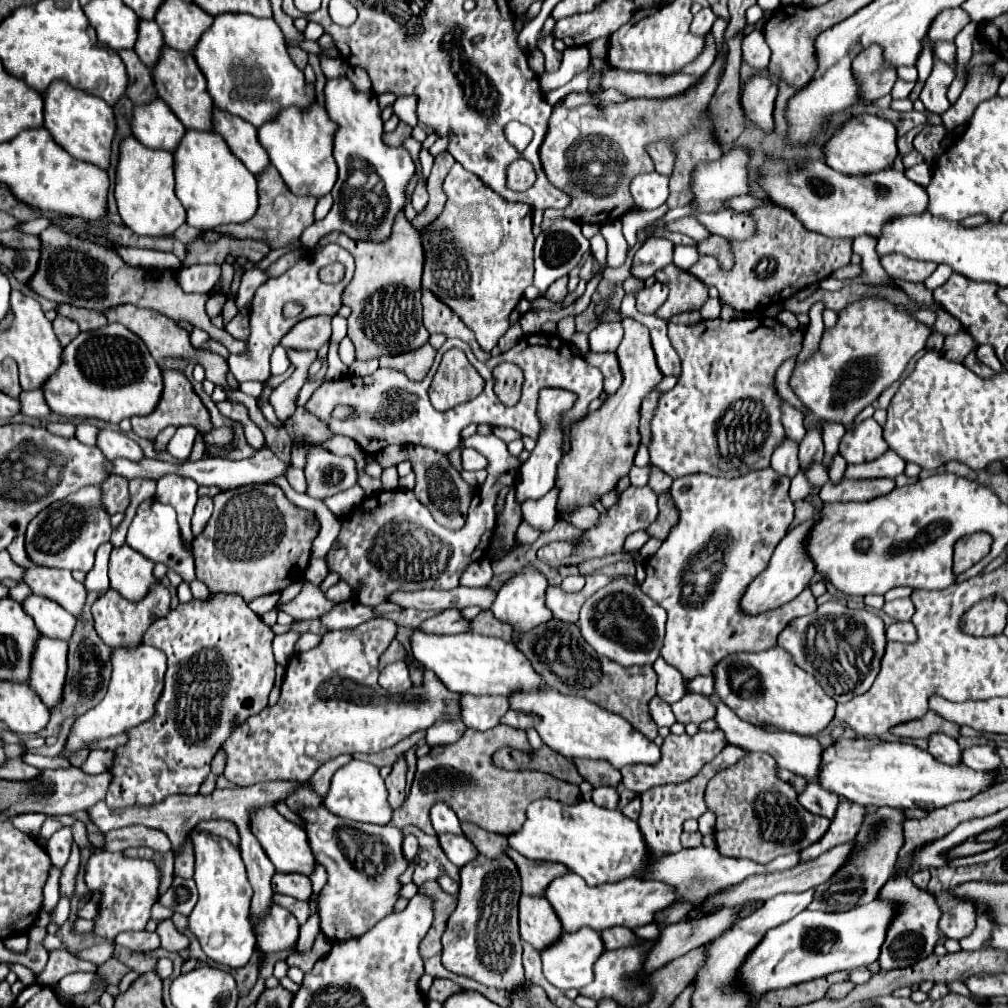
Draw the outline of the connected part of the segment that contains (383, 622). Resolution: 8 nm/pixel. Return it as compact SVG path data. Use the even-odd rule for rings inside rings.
M380 617L354 629L328 631L316 649L292 655L280 701L242 723L224 743L228 755L224 777L244 787L260 781L308 781L322 763L342 753L378 753L438 719L460 719L460 695L444 691L436 677L434 687L422 687L422 695L392 697L378 685L378 659L394 637L396 623ZM352 651L356 651L356 671L352 671ZM352 675L356 675L356 735L352 735ZM324 679L328 679L328 719L324 719ZM260 727L264 727L264 751L260 735L244 735Z

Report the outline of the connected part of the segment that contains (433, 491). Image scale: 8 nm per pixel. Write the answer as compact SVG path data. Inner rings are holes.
M392 445L386 447L384 451L380 451L380 455L376 455L376 461L382 467L390 467L390 465L398 465L400 461L410 461L412 469L416 473L416 487L414 493L418 497L418 501L422 505L428 507L428 511L432 513L432 517L448 529L460 529L466 523L466 513L472 501L472 487L462 479L462 475L450 465L450 459L446 453L428 449L428 447L420 447L420 445Z

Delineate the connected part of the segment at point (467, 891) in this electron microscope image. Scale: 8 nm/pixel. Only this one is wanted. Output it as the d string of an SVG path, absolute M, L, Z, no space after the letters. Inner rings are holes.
M478 855L460 867L460 881L458 907L450 915L442 937L442 965L448 971L466 975L486 987L520 991L526 981L518 935L518 899L522 891L516 865L506 855L494 859Z

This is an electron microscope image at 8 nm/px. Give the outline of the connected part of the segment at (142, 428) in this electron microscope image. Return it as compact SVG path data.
M162 369L162 377L164 377L164 391L162 391L162 397L158 401L158 405L154 407L152 413L144 415L144 417L132 417L132 431L138 435L138 437L144 437L144 439L156 439L156 435L166 429L168 425L174 425L174 427L182 427L182 425L192 425L196 427L200 433L206 433L206 431L212 431L212 421L210 421L210 413L208 409L204 407L204 403L200 401L200 397L194 393L192 389L192 383L186 379L186 375L182 371L174 371L174 369Z

